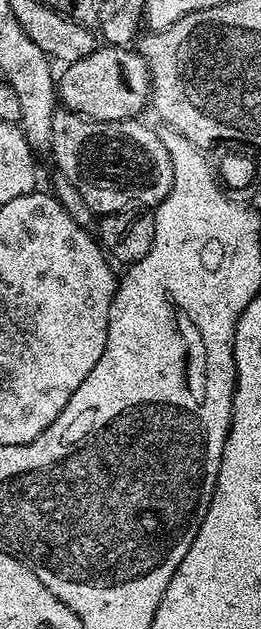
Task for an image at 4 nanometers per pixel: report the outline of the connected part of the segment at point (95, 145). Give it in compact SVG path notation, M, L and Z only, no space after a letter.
M57 111L53 115L50 156L55 157L55 169L77 187L96 215L132 207L154 207L163 202L165 195L169 195L173 185L173 163L169 159L169 151L165 151L165 143L161 143L158 132L141 122L139 119L90 121L79 113L66 111Z

